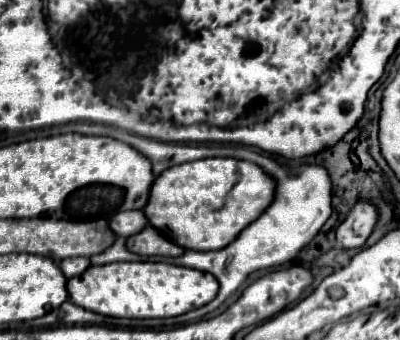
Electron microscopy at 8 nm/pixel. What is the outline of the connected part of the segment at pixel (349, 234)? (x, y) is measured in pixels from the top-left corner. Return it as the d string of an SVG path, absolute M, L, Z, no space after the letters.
M359 199L347 213L345 221L337 227L337 241L345 249L363 247L377 223L377 217L377 207L369 199Z

